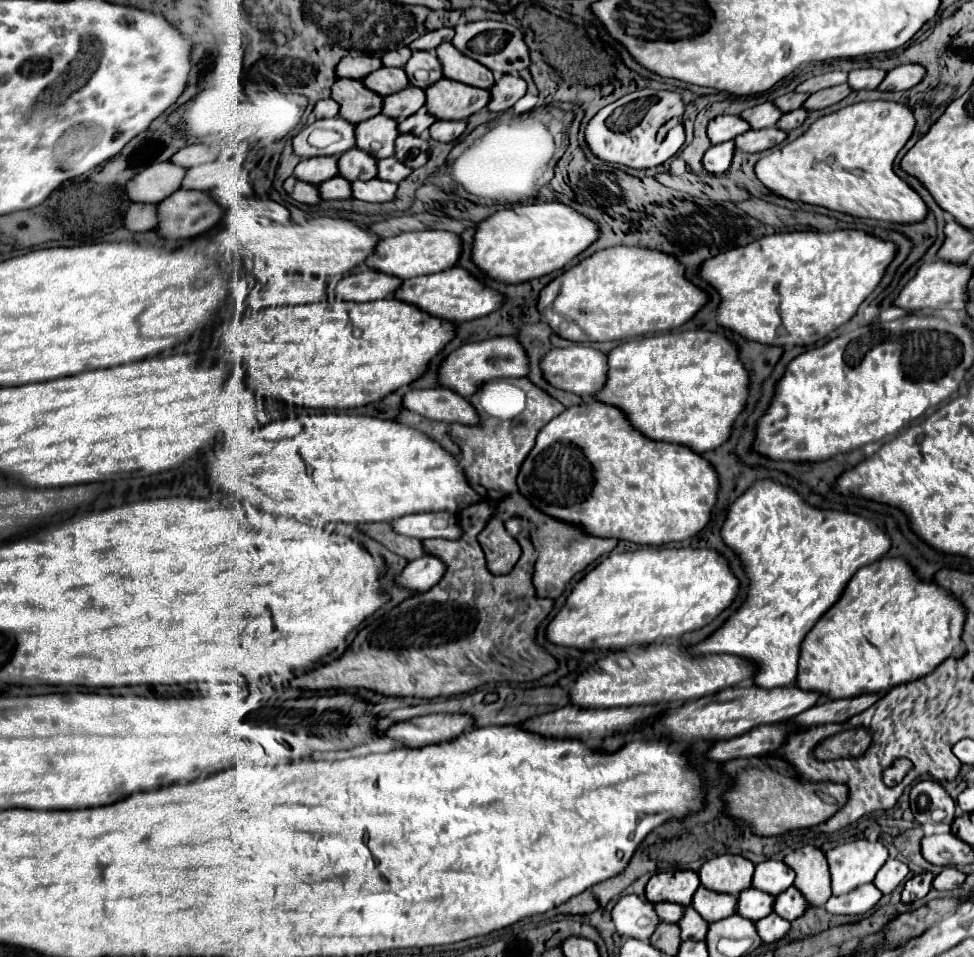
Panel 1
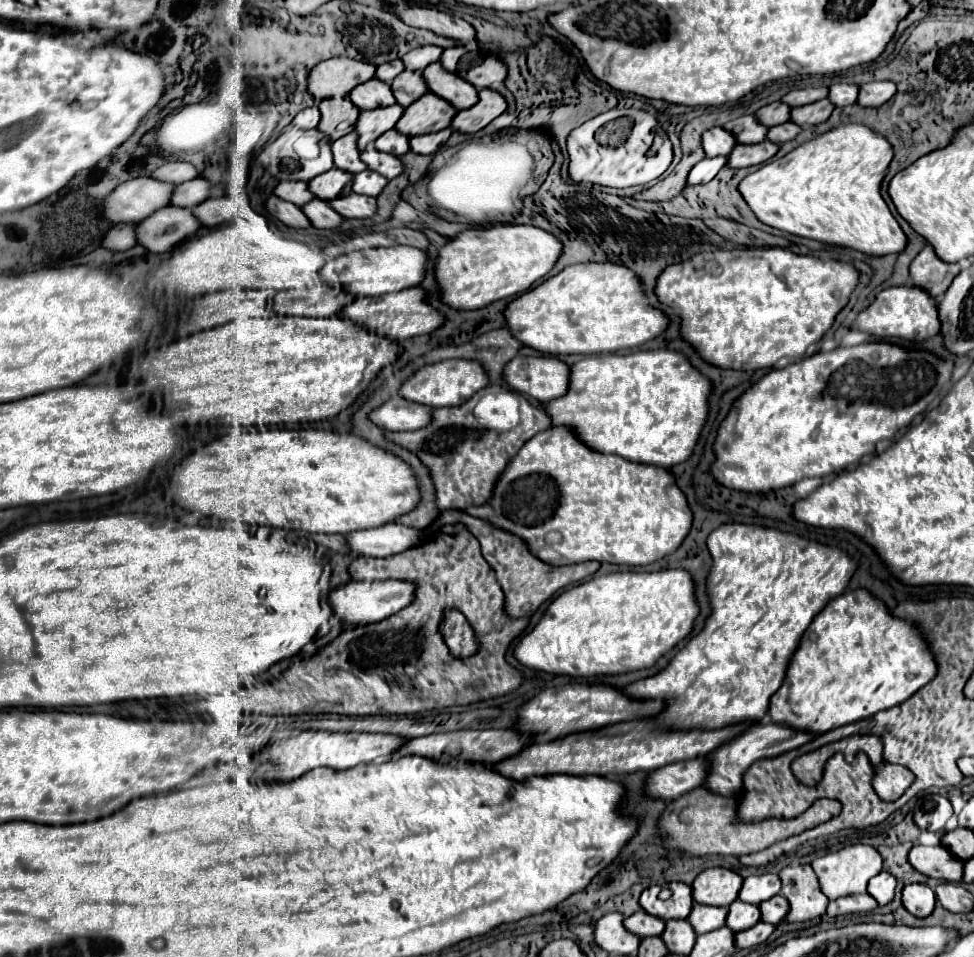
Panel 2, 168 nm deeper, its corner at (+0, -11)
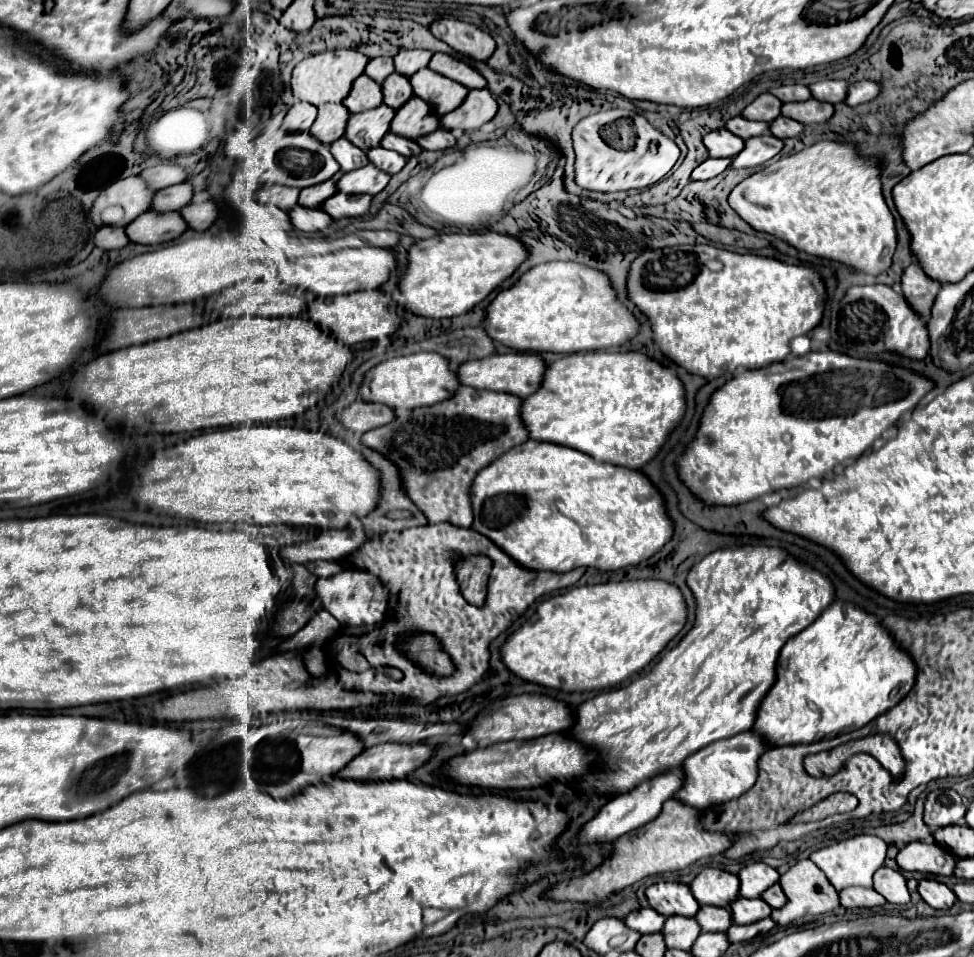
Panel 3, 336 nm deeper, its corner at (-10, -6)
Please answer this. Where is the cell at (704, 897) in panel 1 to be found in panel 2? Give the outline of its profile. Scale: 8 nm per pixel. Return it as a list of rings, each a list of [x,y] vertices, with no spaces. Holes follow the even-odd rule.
[[[693,903],[693,911],[687,917],[687,921],[691,923],[697,935],[703,935],[703,933],[723,927],[725,917],[727,917],[727,907],[709,907],[709,905]]]

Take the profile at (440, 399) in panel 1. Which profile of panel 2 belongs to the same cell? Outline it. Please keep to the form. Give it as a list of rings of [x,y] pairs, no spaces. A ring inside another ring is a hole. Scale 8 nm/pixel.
[[[389,399],[369,413],[369,421],[387,431],[413,431],[431,421],[431,407],[405,399]]]

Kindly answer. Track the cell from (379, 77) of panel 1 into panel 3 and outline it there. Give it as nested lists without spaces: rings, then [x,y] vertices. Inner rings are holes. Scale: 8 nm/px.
[[[363,74],[361,78],[357,78],[357,82],[353,84],[353,90],[343,100],[343,104],[351,114],[377,108],[383,104],[383,86]]]

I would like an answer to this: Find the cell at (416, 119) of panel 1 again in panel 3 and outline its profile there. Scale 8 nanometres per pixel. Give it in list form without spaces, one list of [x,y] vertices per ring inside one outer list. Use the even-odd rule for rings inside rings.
[[[393,132],[385,134],[385,138],[381,140],[381,146],[383,146],[383,148],[387,148],[387,150],[395,150],[395,152],[399,152],[399,154],[403,154],[405,158],[415,156],[415,154],[419,154],[419,152],[421,152],[421,146],[417,146],[417,142],[415,142],[415,140],[403,138],[403,136],[393,134]]]

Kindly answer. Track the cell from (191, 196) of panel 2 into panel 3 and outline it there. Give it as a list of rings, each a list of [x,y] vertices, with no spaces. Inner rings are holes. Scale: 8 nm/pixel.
[[[181,182],[175,186],[167,186],[163,190],[157,190],[153,198],[153,210],[167,212],[167,210],[181,210],[193,200],[193,184]]]

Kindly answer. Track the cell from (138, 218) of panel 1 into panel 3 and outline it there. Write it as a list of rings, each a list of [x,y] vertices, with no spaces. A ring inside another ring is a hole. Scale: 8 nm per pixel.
[[[101,226],[95,234],[95,244],[103,250],[115,250],[125,248],[131,240],[125,234],[125,228],[121,226]]]

